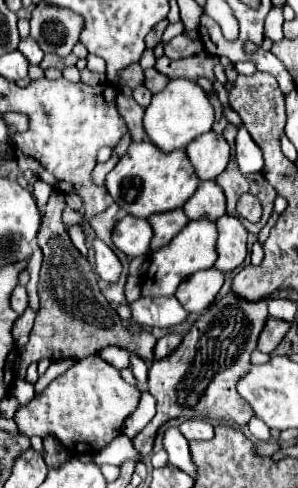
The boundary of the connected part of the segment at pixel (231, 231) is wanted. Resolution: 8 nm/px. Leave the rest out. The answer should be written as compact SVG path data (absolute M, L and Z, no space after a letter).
M221 216L217 222L217 262L215 268L221 272L231 272L239 268L247 256L247 230L235 216Z

